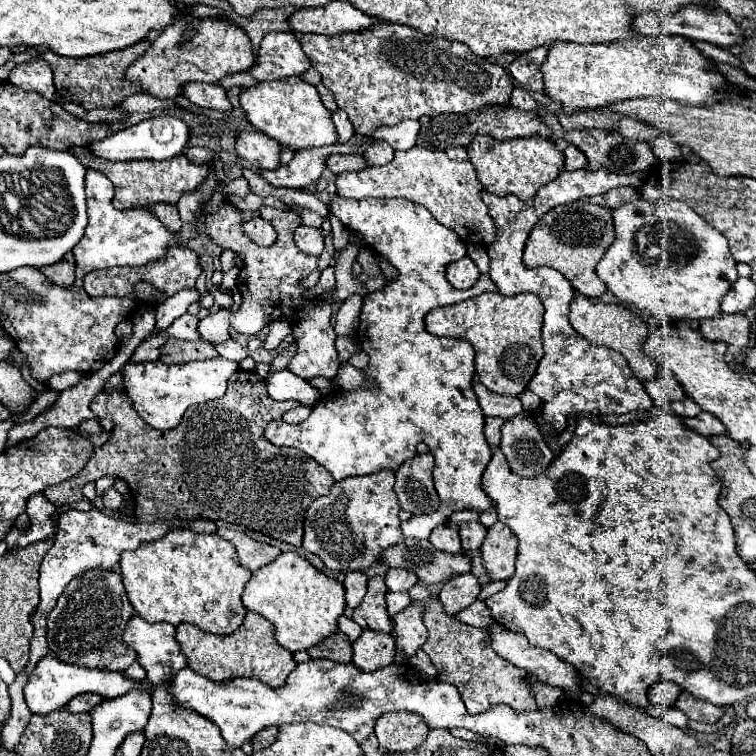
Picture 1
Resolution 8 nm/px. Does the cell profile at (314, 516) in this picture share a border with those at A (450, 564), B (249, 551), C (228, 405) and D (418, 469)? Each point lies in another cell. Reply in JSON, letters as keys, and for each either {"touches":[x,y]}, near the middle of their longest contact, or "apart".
{"A":{"touches":[390,547]},"B":"apart","C":{"touches":[307,510]},"D":{"touches":[395,492]}}

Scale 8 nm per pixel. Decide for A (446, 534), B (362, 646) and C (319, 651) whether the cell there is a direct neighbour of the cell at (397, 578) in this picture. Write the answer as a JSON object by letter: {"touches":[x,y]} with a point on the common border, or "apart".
{"A":"apart","B":"apart","C":"apart"}

